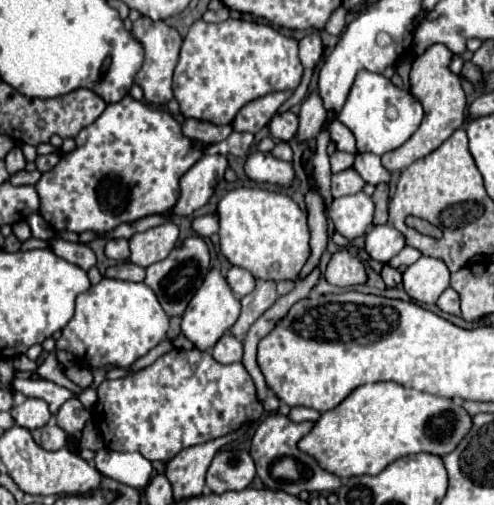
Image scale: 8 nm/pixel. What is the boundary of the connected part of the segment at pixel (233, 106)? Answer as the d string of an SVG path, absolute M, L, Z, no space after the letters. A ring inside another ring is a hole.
M226 19L222 23L196 21L180 49L180 59L174 69L174 97L182 105L182 115L186 119L208 121L214 125L230 125L236 113L250 101L260 99L268 93L296 89L302 79L302 65L298 59L298 41L286 37L266 23L252 23L244 19Z

